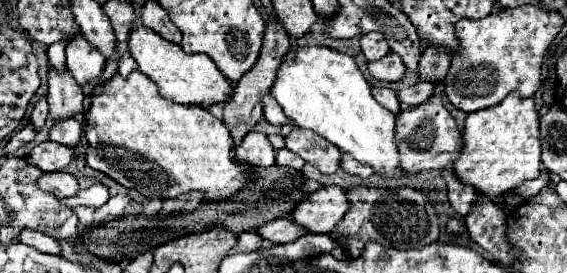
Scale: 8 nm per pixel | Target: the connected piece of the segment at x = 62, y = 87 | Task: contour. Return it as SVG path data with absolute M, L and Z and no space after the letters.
M49 69L49 115L55 122L64 118L73 117L77 113L83 113L83 91L73 83L73 77L69 77L69 71L57 73Z

